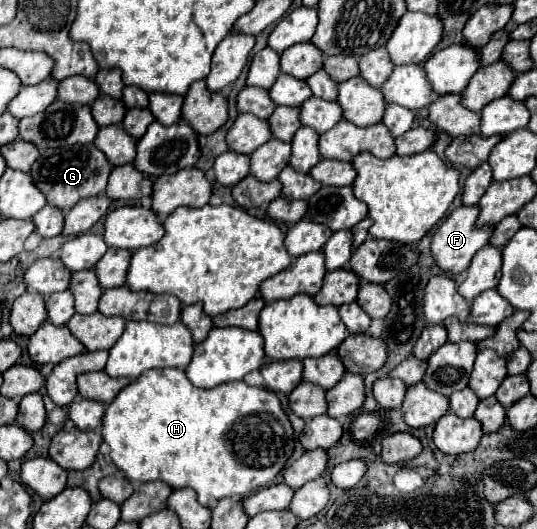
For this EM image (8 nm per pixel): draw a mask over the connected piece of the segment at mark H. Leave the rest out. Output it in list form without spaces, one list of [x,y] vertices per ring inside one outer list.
[[[153,368],[127,384],[105,408],[101,438],[111,448],[113,464],[131,484],[161,480],[173,490],[191,486],[203,506],[211,500],[249,496],[271,484],[283,470],[295,446],[291,422],[275,392],[247,386],[245,382],[225,382],[221,386],[201,390],[187,380],[181,368]]]

